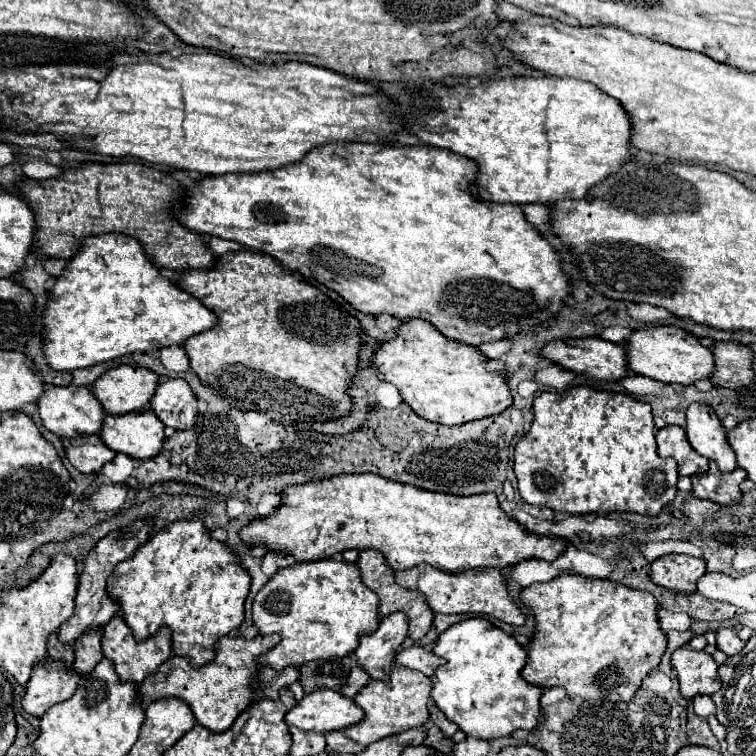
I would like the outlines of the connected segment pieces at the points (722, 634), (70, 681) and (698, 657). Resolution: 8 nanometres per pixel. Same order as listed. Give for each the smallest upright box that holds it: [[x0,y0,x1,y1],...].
[[717,628,745,656],[23,656,81,718],[671,646,721,698]]

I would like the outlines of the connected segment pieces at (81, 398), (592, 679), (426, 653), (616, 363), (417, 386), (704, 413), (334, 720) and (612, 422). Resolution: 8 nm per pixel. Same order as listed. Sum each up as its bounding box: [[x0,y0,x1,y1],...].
[[37,386,107,438],[521,574,667,702],[395,646,445,676],[541,338,627,380],[371,318,513,426],[685,402,737,472],[285,690,365,732],[515,386,677,516]]

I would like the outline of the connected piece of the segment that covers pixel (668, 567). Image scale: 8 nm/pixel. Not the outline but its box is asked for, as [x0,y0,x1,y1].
[651,554,705,594]

